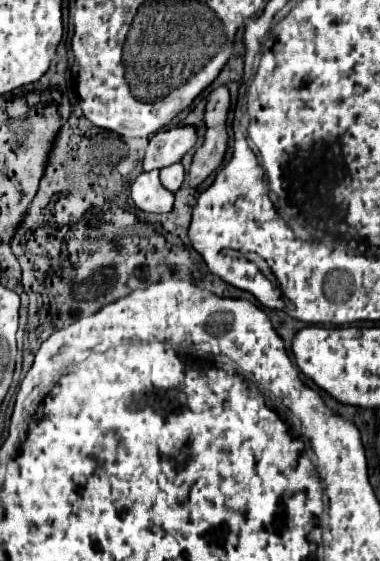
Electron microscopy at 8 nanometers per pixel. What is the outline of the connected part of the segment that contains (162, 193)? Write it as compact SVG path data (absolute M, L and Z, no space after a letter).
M158 170L142 172L142 174L134 180L134 184L132 184L130 190L132 190L132 200L134 200L134 204L136 204L140 210L144 210L144 212L160 214L160 212L172 210L174 194L160 184L160 180L158 180Z

